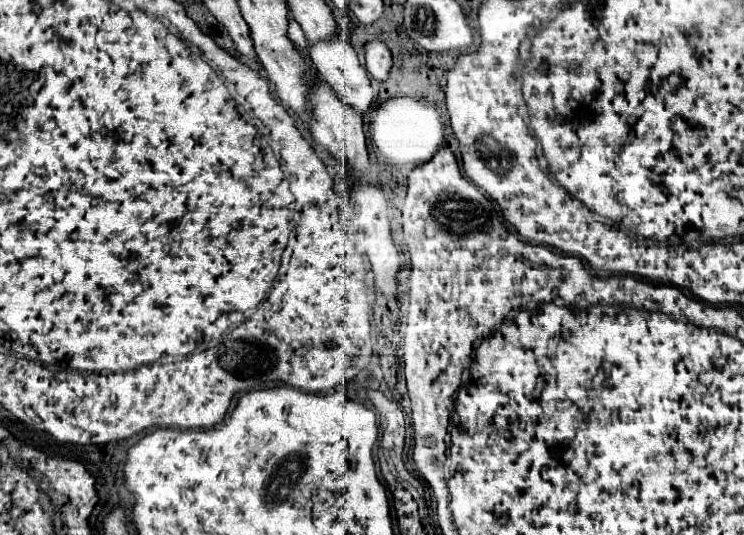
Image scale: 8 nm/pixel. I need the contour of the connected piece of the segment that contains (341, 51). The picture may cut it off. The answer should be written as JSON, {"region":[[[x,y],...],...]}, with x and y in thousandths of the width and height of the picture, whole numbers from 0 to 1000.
{"region":[[[457,62],[449,69],[449,80],[425,80],[417,92],[417,110],[422,114],[422,125],[427,133],[427,140],[433,144],[435,155],[441,155],[446,163],[446,170],[452,174],[452,181],[457,189],[462,189],[465,196],[470,196],[478,211],[489,215],[500,193],[500,159],[495,148],[492,129],[484,121],[481,103],[476,95],[476,88],[470,84],[470,69]]]}

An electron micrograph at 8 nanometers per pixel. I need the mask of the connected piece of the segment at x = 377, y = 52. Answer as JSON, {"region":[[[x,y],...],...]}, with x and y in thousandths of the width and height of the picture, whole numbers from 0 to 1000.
{"region":[[[513,77],[492,84],[492,129],[505,151],[519,151],[527,129],[527,103]]]}

